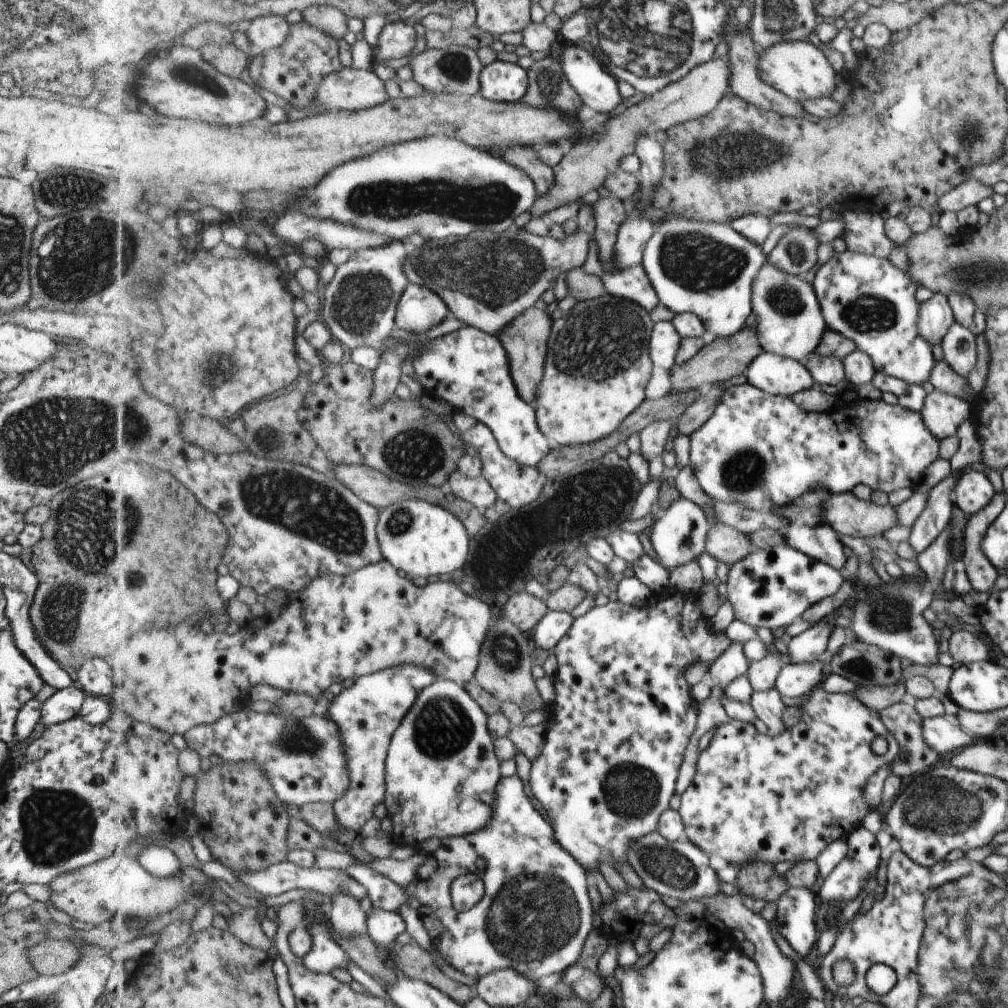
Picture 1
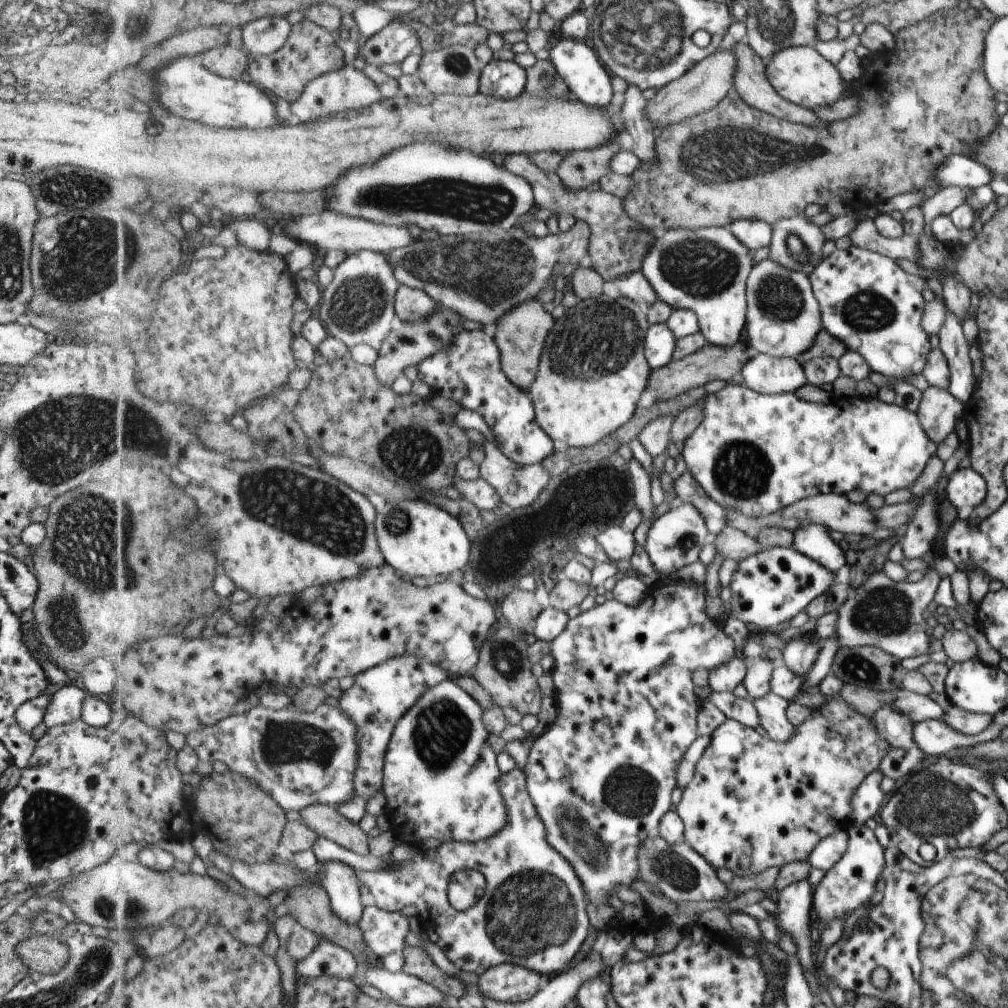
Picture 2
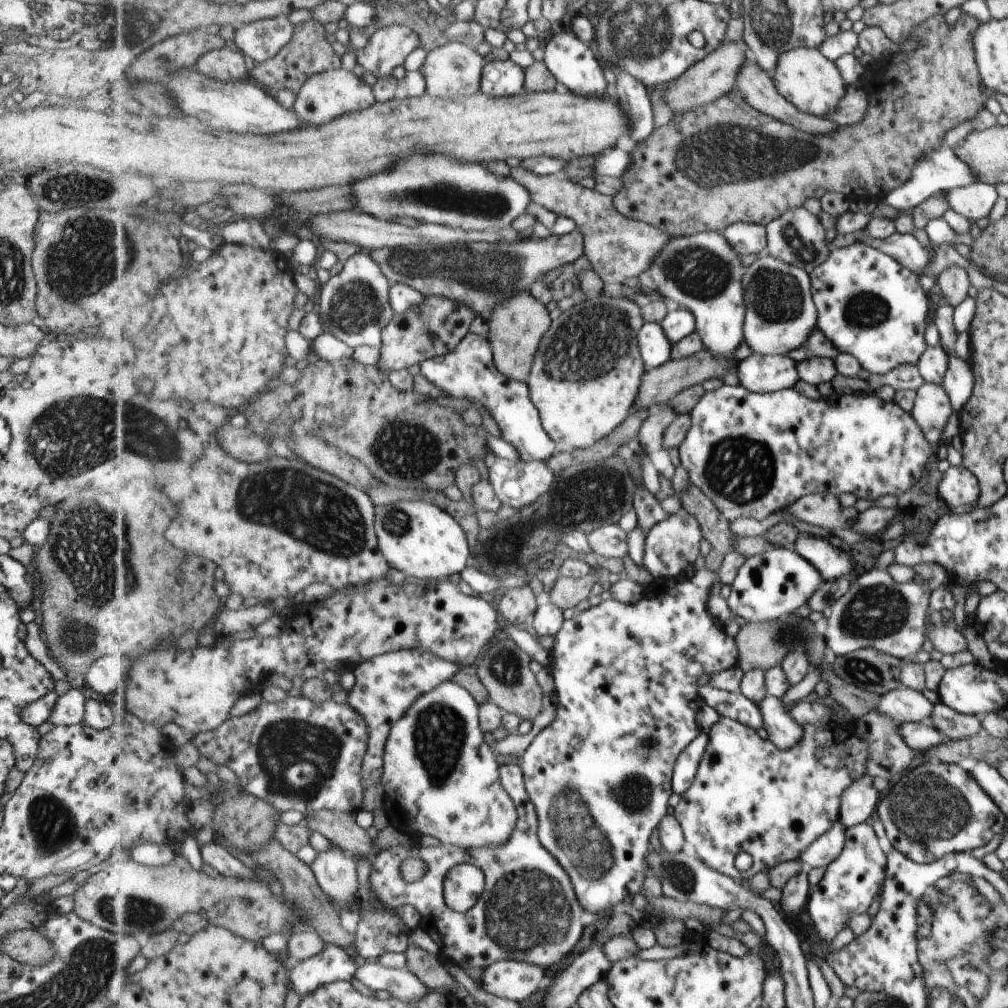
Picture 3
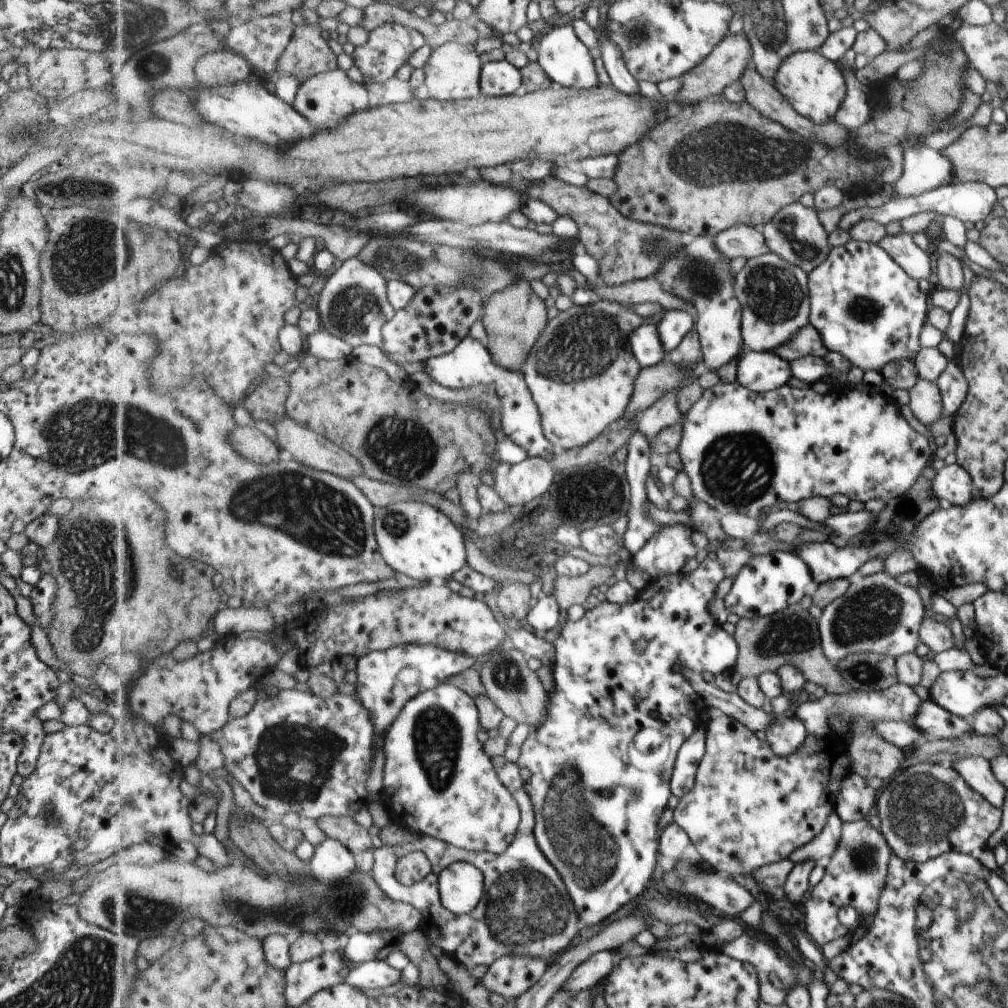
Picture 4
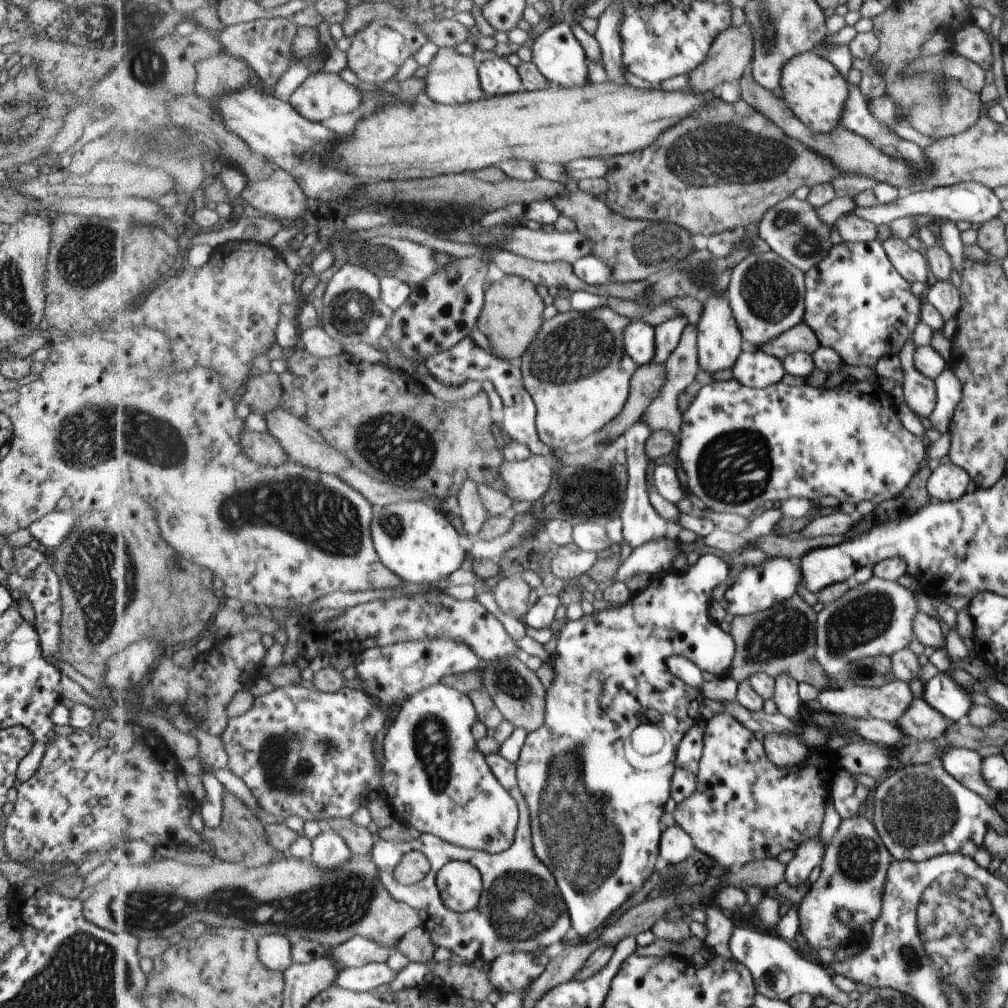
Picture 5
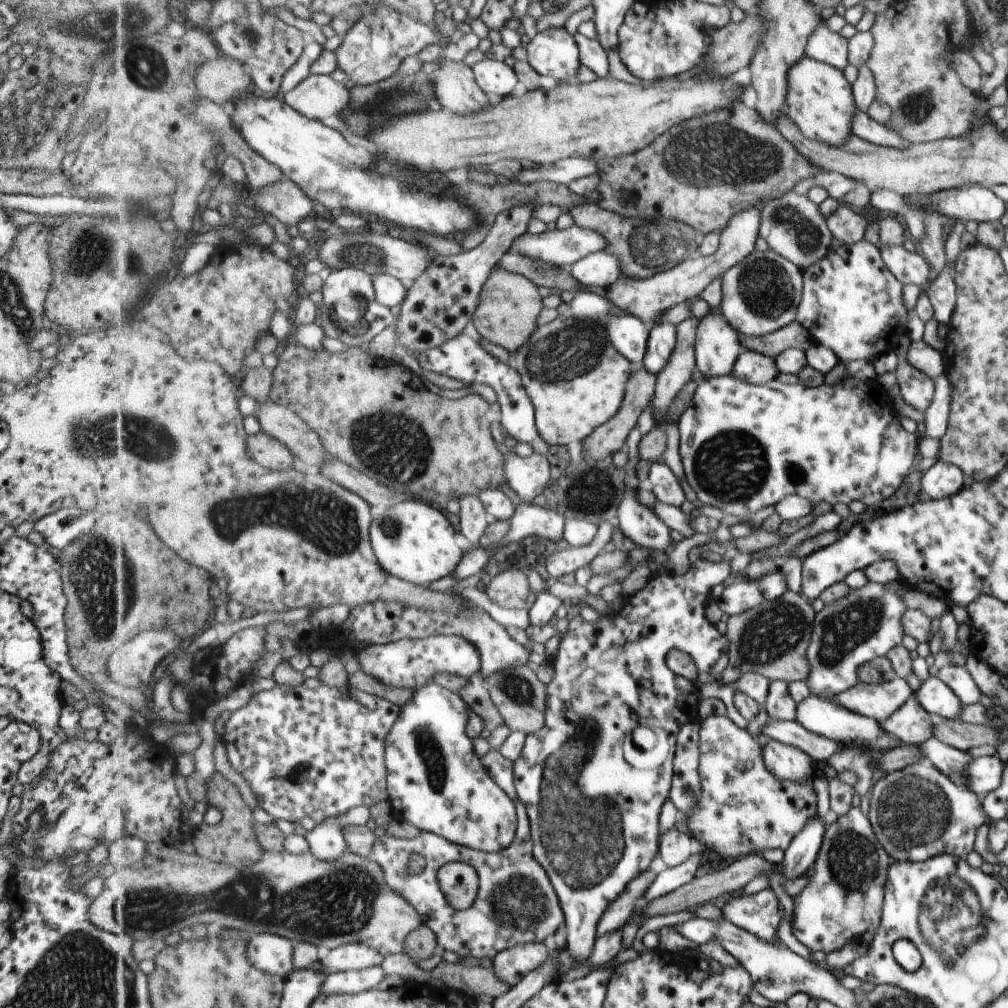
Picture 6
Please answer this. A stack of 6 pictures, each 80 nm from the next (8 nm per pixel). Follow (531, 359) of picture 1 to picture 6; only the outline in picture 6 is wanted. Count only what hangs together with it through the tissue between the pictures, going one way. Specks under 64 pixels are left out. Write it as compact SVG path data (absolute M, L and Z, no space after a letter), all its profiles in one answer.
M495 268L484 284L481 296L474 314L477 331L486 340L517 354L538 330L537 318L544 307L544 297L539 294L538 285L522 274Z

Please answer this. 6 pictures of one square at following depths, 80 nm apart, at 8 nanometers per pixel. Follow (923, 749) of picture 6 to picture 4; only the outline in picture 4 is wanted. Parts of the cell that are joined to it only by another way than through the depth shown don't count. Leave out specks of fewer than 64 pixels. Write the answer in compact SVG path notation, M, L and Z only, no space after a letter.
M969 755L954 762L953 767L970 787L986 798L995 808L1001 808L1007 789L993 776L988 756Z

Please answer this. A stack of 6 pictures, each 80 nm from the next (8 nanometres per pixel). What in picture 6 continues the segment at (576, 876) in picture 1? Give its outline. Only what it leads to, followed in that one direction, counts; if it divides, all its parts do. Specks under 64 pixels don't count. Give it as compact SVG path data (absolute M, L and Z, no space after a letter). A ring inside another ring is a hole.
M493 748L491 752L482 757L482 760L488 773L510 794L518 809L518 832L514 843L509 848L499 850L497 853L488 853L461 846L447 840L446 837L432 832L422 832L414 839L400 839L384 834L375 841L374 850L368 857L377 861L383 867L388 887L393 892L403 895L403 898L406 898L409 904L414 905L419 910L423 922L431 927L431 930L436 934L438 944L443 949L456 952L460 957L473 956L473 958L479 960L481 958L489 958L493 961L500 952L507 949L527 943L545 942L545 938L557 934L557 930L566 924L566 914L562 909L562 902L546 868L535 858L530 816L527 812L526 804L519 798L518 790L516 789L514 762L505 758L500 749ZM413 853L422 854L426 858L426 867L421 873L409 875L408 862ZM455 861L474 866L480 876L478 899L466 911L460 911L450 904L450 901L447 900L446 895L442 892L438 879L438 872L441 868Z

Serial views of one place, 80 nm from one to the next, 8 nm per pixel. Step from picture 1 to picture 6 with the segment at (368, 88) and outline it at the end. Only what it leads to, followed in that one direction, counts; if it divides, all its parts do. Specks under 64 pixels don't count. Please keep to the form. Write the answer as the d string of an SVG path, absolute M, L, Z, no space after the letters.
M311 75L285 94L285 102L311 119L340 115L352 103L352 90L329 75Z

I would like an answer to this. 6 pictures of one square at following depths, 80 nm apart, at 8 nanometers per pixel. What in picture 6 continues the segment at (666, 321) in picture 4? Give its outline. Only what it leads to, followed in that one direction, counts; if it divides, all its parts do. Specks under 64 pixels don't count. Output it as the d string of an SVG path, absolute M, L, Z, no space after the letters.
M660 323L650 330L648 353L643 366L657 376L669 362L676 347L678 328L670 323Z

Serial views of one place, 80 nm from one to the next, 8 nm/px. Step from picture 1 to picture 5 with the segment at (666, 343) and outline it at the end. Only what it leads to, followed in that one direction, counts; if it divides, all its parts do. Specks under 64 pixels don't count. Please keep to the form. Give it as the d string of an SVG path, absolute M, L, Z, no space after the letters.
M635 321L624 333L624 345L627 352L639 366L649 365L656 357L656 327Z

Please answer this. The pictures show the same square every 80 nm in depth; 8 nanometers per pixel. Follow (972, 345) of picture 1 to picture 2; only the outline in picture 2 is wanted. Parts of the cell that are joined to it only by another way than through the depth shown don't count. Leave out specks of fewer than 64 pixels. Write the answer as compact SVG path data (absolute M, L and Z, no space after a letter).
M947 312L937 335L938 349L943 353L949 371L946 389L951 396L965 404L971 399L976 380L972 374L972 362L968 353L970 343L963 335L960 323L954 314Z

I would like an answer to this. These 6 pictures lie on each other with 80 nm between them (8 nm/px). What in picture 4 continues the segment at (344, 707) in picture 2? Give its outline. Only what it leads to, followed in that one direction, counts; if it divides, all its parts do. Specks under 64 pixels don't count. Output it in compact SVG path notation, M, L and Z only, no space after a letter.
M406 644L396 646L386 651L375 651L366 654L363 658L358 660L358 667L356 668L357 683L355 693L358 694L361 704L368 708L371 713L371 718L374 721L376 739L374 746L379 746L385 740L385 734L390 726L402 714L403 708L410 702L411 699L427 692L429 689L436 689L442 685L449 676L457 676L463 670L471 668L475 659L465 653L454 653L447 649L439 648L435 645L420 645L420 644Z

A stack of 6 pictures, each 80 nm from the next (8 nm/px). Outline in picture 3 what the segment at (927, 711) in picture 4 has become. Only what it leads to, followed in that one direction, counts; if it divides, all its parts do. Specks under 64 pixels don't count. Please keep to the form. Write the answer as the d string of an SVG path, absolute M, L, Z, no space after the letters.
M941 702L933 704L928 720L938 733L955 741L968 737L972 739L982 733L978 716L957 712Z

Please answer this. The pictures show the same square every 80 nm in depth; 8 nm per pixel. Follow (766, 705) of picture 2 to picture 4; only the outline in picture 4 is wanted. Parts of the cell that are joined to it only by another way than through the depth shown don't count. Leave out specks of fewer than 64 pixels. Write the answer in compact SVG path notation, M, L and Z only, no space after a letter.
M790 713L778 714L774 717L774 723L771 723L770 728L765 731L767 740L780 757L787 756L797 751L806 739L806 728Z

